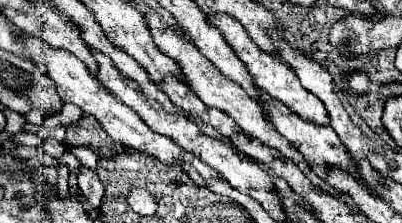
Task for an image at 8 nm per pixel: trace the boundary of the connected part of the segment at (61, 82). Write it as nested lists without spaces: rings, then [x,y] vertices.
[[[22,35],[22,39],[24,39],[24,43],[26,43],[28,53],[30,53],[30,55],[46,69],[46,73],[54,79],[62,101],[64,101],[64,103],[78,105],[84,113],[94,115],[94,117],[98,119],[98,123],[104,127],[104,131],[106,131],[114,141],[122,143],[124,147],[132,147],[132,149],[136,149],[136,151],[142,151],[142,153],[150,155],[150,157],[154,157],[156,161],[166,163],[166,165],[180,165],[180,167],[190,165],[190,167],[194,167],[194,169],[198,171],[198,175],[202,175],[202,179],[216,179],[216,177],[220,179],[220,177],[222,177],[222,175],[218,175],[210,165],[202,163],[198,157],[194,157],[194,155],[190,155],[188,151],[184,151],[182,147],[178,147],[172,139],[154,133],[154,131],[138,117],[136,111],[130,111],[130,107],[126,107],[122,101],[114,99],[114,95],[110,95],[110,91],[106,91],[106,89],[90,75],[90,71],[86,69],[86,65],[84,65],[78,57],[70,55],[70,53],[64,51],[64,49],[52,49],[46,41],[42,41],[42,39],[38,39],[38,37],[32,37],[32,35]]]

